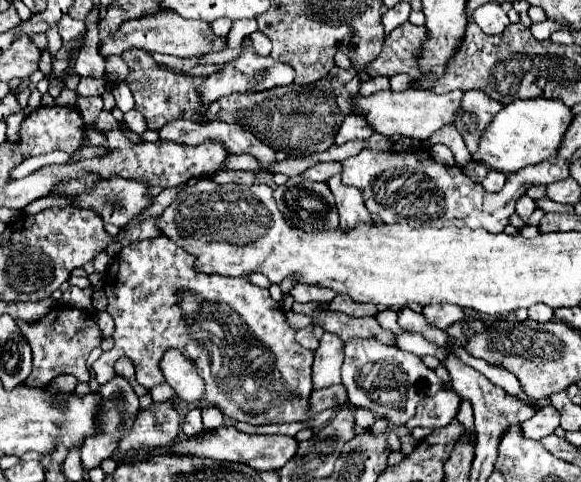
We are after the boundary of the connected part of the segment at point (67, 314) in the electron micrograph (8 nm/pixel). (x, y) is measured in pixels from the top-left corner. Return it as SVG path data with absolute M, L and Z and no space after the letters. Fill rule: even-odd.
M57 306L57 308L53 308L53 312L43 316L39 322L27 324L27 322L17 320L17 324L19 324L21 332L25 334L25 338L29 340L29 346L33 350L33 370L25 380L27 386L43 388L61 374L73 374L79 382L89 382L91 374L87 370L87 358L89 358L91 350L97 348L103 340L101 330L93 316L89 316L87 312L83 312L79 308Z

